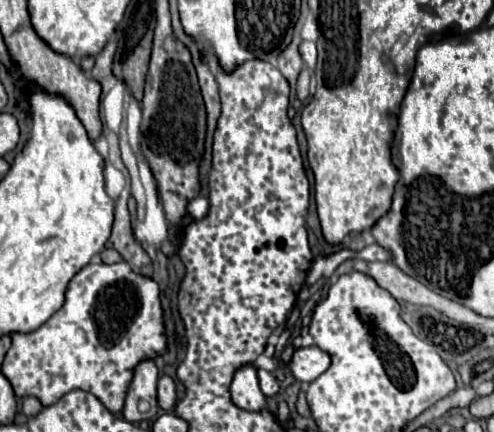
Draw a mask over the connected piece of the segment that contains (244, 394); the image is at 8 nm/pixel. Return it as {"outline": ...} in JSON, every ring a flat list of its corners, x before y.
{"outline":[[244,365,236,369,230,385,231,399,242,409,260,411,266,405,266,397,258,385,258,367]]}

